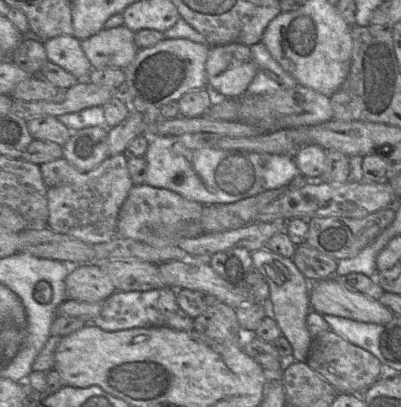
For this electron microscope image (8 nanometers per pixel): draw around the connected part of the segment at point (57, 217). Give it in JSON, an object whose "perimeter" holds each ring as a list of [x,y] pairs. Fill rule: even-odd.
{"perimeter":[[[122,154],[110,156],[89,172],[81,172],[64,157],[40,165],[47,188],[49,217],[47,227],[87,244],[95,245],[111,241],[117,236],[118,214],[134,183],[128,170],[128,159]]]}

